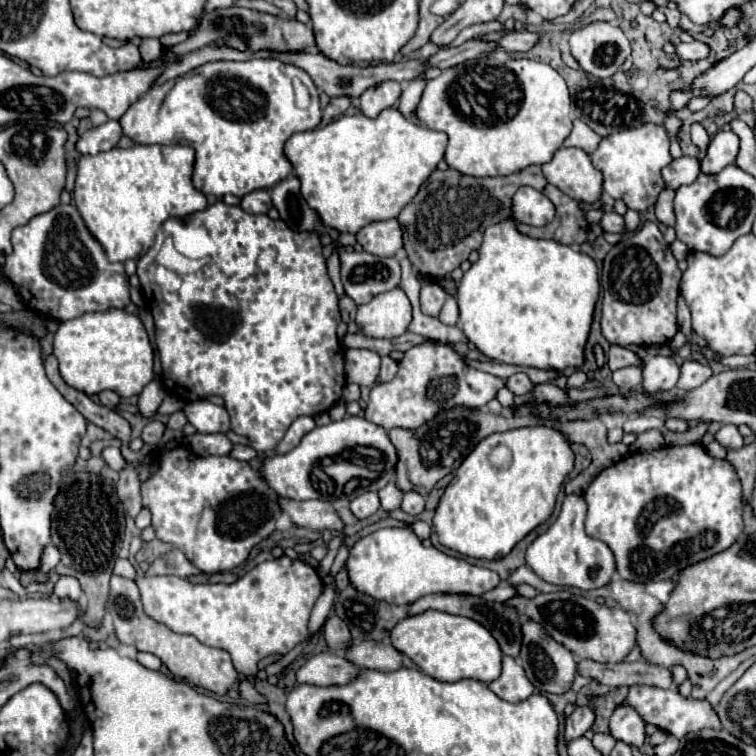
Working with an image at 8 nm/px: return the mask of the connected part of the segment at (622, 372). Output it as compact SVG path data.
M630 365L628 369L618 369L614 371L614 383L626 391L626 389L634 389L642 385L642 369L636 365Z

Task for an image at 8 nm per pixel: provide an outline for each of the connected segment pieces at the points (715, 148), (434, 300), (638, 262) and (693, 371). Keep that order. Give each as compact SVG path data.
M722 129L710 141L708 151L706 151L706 157L704 157L702 165L700 165L700 171L702 173L708 173L708 175L716 175L726 165L734 163L736 153L738 153L738 137L732 131Z
M424 283L422 291L420 291L420 305L422 305L422 313L438 317L444 301L446 301L446 291L438 285L438 283Z
M644 223L638 231L624 235L604 257L602 267L602 335L608 343L666 345L678 331L676 299L680 269L656 223Z
M688 359L688 361L684 361L684 365L680 367L678 389L680 389L680 391L696 389L696 387L700 387L704 381L708 381L708 377L712 377L710 365L704 365L704 363L700 363L700 361Z

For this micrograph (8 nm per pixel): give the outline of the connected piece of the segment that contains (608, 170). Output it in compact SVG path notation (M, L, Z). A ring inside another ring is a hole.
M646 123L642 127L624 129L620 133L604 137L598 149L590 155L590 159L592 165L604 175L604 193L618 201L624 201L628 209L646 211L656 203L660 191L664 189L660 171L672 161L668 149L670 149L668 133L660 125Z

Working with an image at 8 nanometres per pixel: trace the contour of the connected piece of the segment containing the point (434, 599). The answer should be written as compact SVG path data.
M444 593L444 595L426 595L426 597L418 599L418 601L414 601L410 605L408 613L416 615L416 613L424 613L428 609L436 609L436 611L444 611L444 613L452 613L452 615L464 615L464 617L470 617L470 619L482 623L494 635L494 639L498 641L504 655L516 657L518 651L520 651L520 643L522 643L520 621L518 621L516 609L512 609L512 607L506 607L502 603L496 603L496 601L486 601L486 599L474 597L474 595L450 595L450 593Z

